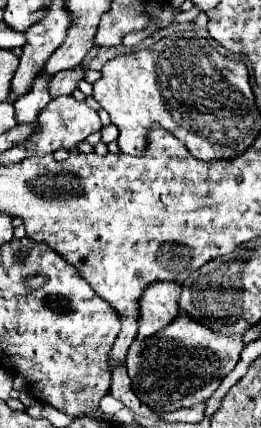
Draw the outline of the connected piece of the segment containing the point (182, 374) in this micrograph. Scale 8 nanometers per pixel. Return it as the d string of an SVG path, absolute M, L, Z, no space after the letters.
M179 312L177 320L171 320L157 336L135 340L127 352L127 372L131 376L133 392L139 396L139 400L147 406L151 406L157 412L173 412L177 408L187 408L197 402L207 400L221 384L221 380L235 368L239 362L239 354L245 348L243 344L245 334L217 334L199 320L187 316L187 312Z

